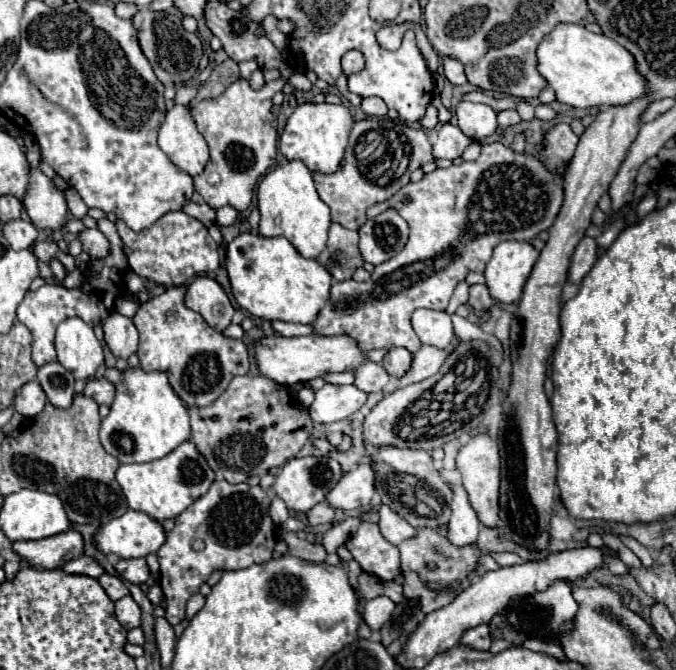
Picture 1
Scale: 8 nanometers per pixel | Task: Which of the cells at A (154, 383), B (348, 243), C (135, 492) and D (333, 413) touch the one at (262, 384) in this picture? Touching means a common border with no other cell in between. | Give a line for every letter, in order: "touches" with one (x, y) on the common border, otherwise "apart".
A: touches (189, 421)
B: apart
C: touches (203, 457)
D: touches (309, 415)

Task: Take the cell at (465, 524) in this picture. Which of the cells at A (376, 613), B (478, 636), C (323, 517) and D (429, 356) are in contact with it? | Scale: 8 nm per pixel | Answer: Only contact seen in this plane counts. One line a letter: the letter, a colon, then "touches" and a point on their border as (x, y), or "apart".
A: apart
B: apart
C: apart
D: apart

